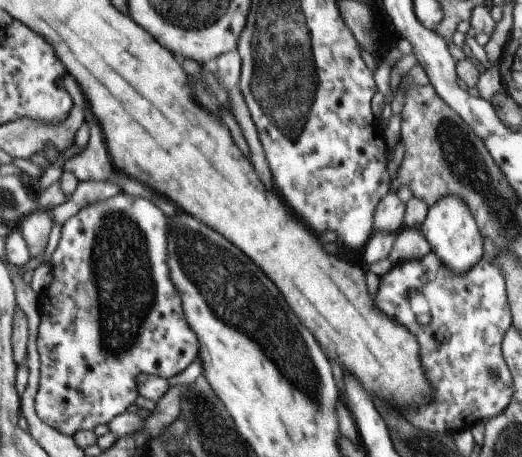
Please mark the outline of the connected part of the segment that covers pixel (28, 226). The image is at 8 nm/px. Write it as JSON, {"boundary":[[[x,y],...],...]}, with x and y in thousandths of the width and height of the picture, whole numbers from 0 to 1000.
{"boundary":[[[94,460],[67,462],[48,473],[36,492],[59,565],[84,560],[102,492]]]}

